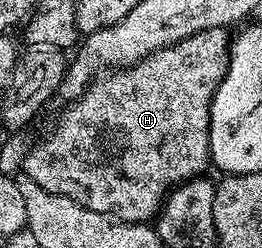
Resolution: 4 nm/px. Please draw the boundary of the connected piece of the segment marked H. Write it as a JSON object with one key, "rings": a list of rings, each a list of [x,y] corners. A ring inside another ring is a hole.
{"rings":[[[223,27],[203,31],[139,59],[133,67],[113,70],[93,82],[80,98],[65,106],[68,108],[61,113],[56,128],[41,143],[27,148],[22,160],[23,174],[42,185],[46,193],[70,197],[70,201],[78,201],[78,205],[94,209],[94,213],[111,215],[123,223],[155,220],[172,188],[209,170],[210,105],[228,68],[228,34]]]}

